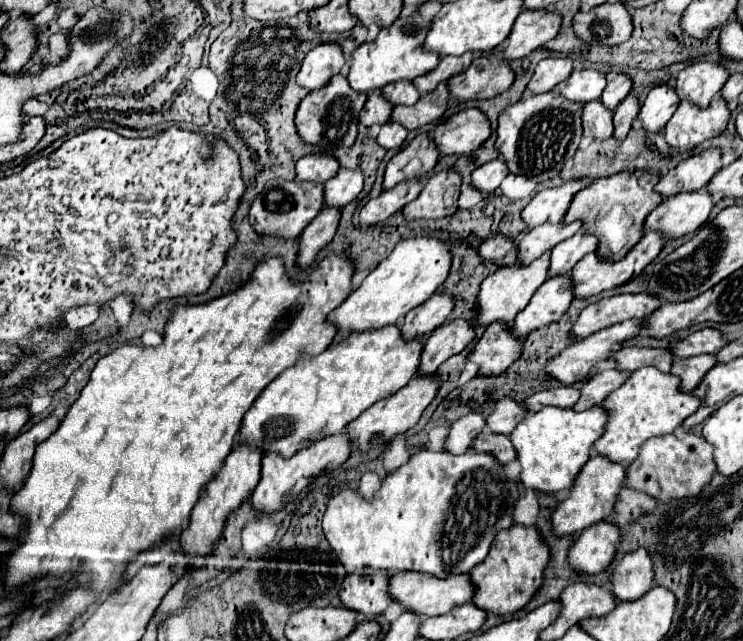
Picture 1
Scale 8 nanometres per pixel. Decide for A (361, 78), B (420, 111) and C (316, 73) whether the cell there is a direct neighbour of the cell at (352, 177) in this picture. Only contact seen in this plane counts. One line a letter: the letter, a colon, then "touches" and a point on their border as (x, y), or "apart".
A: apart
B: apart
C: apart

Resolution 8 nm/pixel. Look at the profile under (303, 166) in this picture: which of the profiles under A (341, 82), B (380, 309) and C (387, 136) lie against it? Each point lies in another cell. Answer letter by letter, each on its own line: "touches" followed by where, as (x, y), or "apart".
A: touches (325, 153)
B: apart
C: apart

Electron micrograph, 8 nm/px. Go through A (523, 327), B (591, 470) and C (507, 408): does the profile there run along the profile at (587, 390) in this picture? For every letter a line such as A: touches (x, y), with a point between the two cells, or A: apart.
A: apart
B: apart
C: apart

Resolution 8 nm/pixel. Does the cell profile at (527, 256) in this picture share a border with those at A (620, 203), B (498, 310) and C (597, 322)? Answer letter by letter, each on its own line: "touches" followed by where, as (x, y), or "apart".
A: touches (574, 221)
B: touches (534, 259)
C: apart

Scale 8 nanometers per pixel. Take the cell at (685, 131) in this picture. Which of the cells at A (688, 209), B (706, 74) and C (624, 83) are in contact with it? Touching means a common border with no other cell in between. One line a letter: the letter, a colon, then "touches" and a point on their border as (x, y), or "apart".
A: apart
B: touches (696, 103)
C: apart

